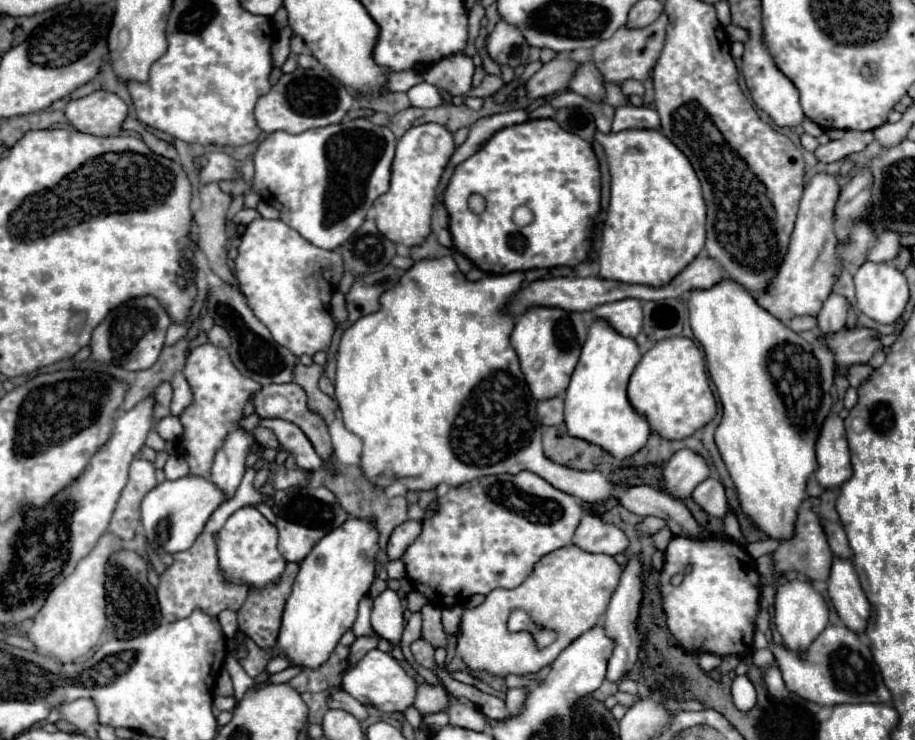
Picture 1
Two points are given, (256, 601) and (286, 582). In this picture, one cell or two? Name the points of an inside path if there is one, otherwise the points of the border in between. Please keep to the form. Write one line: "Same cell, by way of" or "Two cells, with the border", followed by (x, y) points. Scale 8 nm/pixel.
Same cell, by way of (277, 601)

